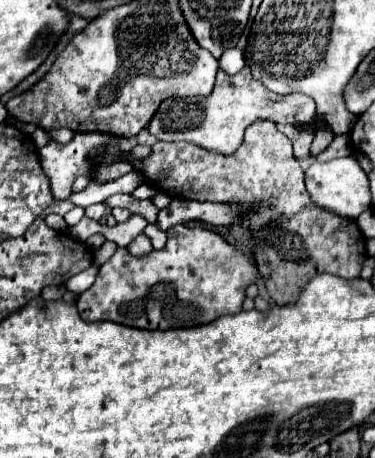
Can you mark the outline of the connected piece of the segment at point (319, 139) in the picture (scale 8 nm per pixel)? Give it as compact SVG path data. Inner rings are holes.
M327 128L317 130L315 138L313 138L313 144L311 144L311 154L317 156L319 152L323 152L331 144L331 140L333 140L333 132L331 130L327 130Z

